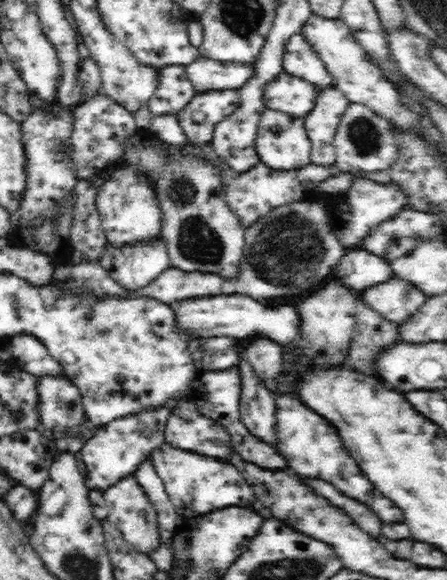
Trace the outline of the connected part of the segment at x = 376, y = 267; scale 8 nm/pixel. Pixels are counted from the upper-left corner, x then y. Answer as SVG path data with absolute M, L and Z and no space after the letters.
M360 246L348 248L331 271L342 285L359 293L371 284L394 276L387 259Z

